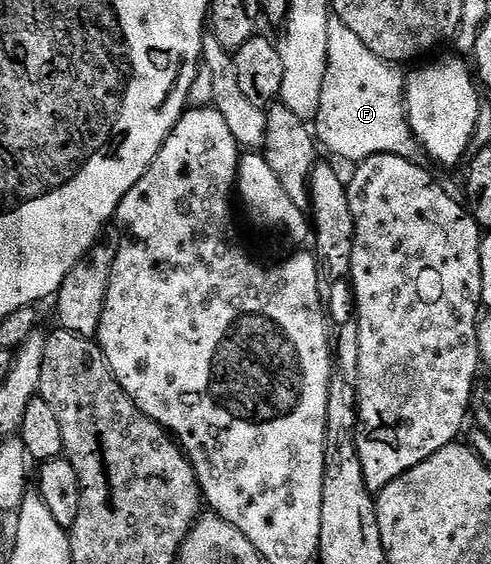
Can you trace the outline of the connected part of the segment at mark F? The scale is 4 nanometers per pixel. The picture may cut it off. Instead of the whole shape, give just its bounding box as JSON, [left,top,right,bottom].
[312,17,419,164]

